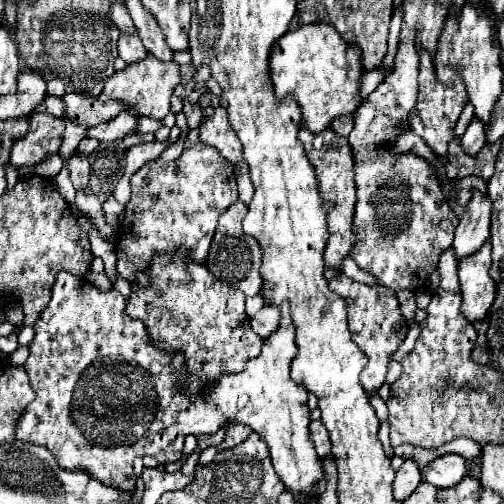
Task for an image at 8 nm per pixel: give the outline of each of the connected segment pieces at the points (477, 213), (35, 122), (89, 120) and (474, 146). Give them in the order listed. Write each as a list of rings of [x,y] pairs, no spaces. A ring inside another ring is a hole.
[[[473,189],[471,199],[465,205],[465,211],[459,217],[459,225],[455,229],[453,249],[457,253],[457,259],[473,255],[489,239],[491,209],[491,199],[485,193]]]
[[[33,113],[27,139],[17,141],[11,151],[11,165],[39,165],[43,159],[59,153],[65,121],[49,113]]]
[[[67,93],[63,101],[65,101],[63,117],[77,125],[85,125],[85,127],[95,127],[97,123],[105,123],[117,117],[117,113],[125,109],[125,105],[117,101],[103,103],[99,97],[81,97],[75,93]]]
[[[473,117],[465,135],[461,137],[461,147],[465,149],[467,155],[477,155],[483,145],[485,145],[485,125],[479,123],[477,117]]]

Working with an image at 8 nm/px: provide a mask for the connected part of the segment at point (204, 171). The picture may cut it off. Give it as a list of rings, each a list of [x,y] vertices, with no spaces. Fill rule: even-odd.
[[[199,127],[189,129],[185,149],[177,161],[163,163],[155,159],[145,163],[131,177],[131,189],[133,195],[117,235],[117,273],[131,283],[137,271],[149,267],[153,251],[181,251],[191,261],[205,263],[219,215],[239,199],[233,165],[215,147],[201,143]]]

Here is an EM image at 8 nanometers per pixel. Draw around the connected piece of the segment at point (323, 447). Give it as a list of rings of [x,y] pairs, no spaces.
[[[311,421],[309,429],[311,429],[311,439],[315,443],[317,453],[321,457],[329,455],[329,451],[331,451],[331,439],[329,439],[329,433],[325,431],[325,425],[321,421]]]

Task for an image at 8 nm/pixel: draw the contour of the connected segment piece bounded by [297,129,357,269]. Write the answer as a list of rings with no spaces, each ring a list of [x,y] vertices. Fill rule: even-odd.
[[[307,129],[299,131],[299,141],[305,147],[305,155],[311,161],[311,165],[315,167],[315,175],[317,175],[317,187],[319,193],[323,197],[323,201],[331,203],[333,209],[327,213],[327,229],[329,229],[329,241],[327,241],[327,249],[325,249],[325,267],[329,269],[341,269],[343,259],[351,253],[353,245],[355,245],[355,233],[353,233],[353,207],[355,207],[355,171],[353,171],[353,155],[351,155],[351,147],[349,143],[345,143],[345,139],[337,139],[335,133],[327,133],[333,135],[327,137],[329,141],[339,141],[339,143],[323,143],[323,147],[319,151],[313,149],[313,139],[317,135],[309,133]]]

